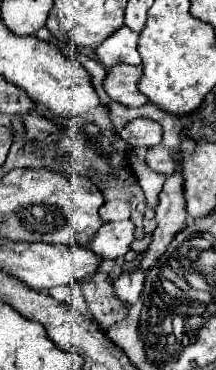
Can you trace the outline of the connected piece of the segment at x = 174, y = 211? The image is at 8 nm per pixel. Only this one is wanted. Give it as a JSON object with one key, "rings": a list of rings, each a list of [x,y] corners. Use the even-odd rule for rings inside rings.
{"rings":[[[176,169],[172,177],[166,179],[162,193],[158,195],[160,203],[156,207],[156,231],[152,235],[152,243],[144,255],[144,259],[134,259],[130,263],[124,263],[124,269],[136,269],[136,267],[150,267],[170,245],[176,231],[182,229],[186,221],[186,209],[184,209],[184,177],[182,171]]]}

